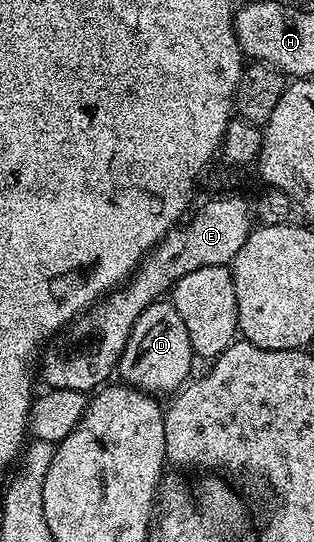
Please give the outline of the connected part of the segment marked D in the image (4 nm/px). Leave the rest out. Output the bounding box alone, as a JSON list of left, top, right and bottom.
[118,299,194,395]

